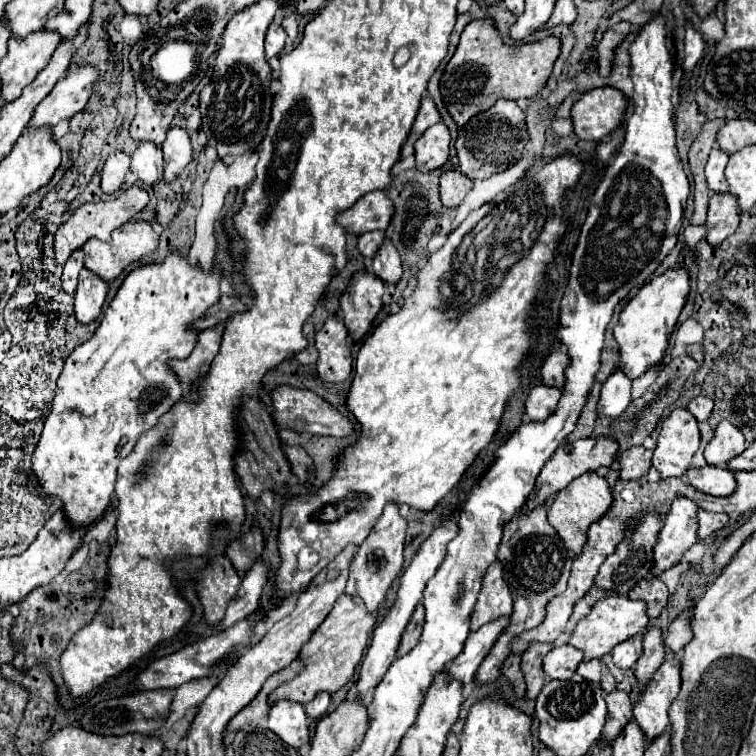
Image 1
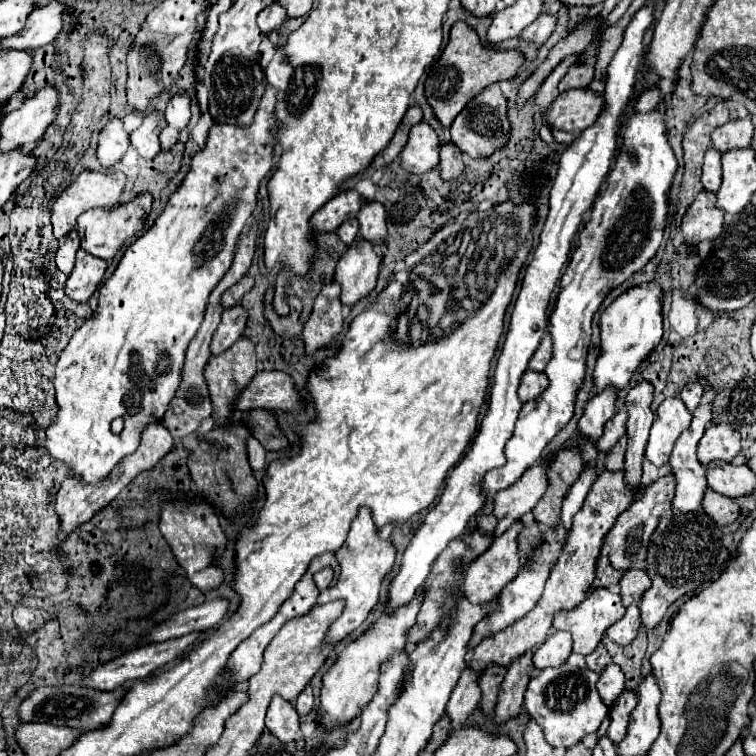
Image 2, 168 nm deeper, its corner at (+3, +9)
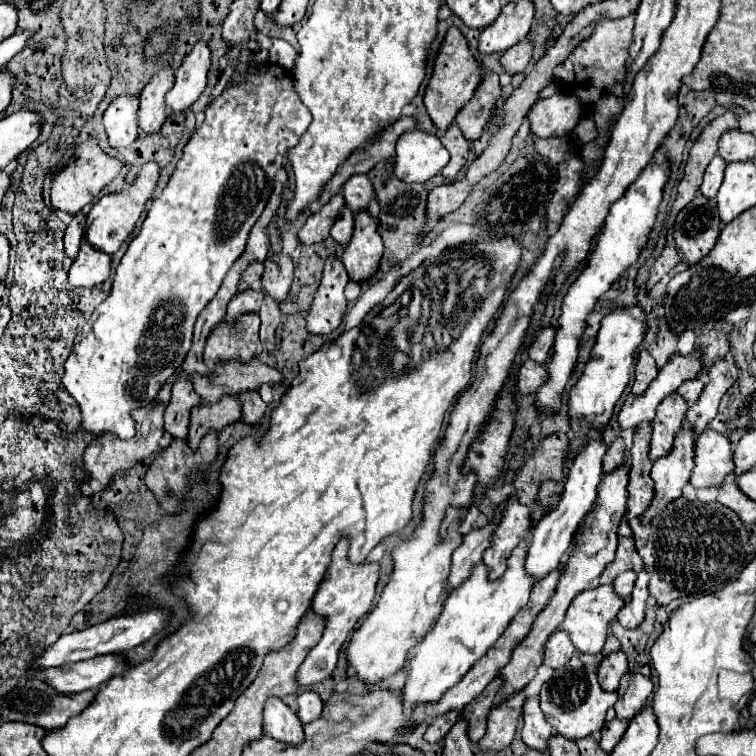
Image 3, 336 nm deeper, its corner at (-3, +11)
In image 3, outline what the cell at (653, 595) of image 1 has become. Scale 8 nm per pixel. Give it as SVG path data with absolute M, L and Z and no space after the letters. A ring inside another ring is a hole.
M628 570L628 572L622 572L616 576L614 580L614 590L624 598L624 600L630 600L630 594L632 594L632 584L636 582L636 572L634 570Z

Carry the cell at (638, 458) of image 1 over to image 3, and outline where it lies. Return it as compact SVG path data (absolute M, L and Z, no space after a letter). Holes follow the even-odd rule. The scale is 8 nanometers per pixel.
M618 436L604 456L604 474L614 472L624 462L624 456L626 456L626 444L624 444L622 436Z

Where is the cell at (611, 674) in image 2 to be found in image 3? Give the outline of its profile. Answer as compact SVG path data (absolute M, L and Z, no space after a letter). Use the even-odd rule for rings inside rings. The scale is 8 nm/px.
M612 652L598 666L600 686L604 690L610 690L610 692L618 690L618 684L620 684L620 680L622 680L624 674L628 674L628 660L626 660L624 652Z

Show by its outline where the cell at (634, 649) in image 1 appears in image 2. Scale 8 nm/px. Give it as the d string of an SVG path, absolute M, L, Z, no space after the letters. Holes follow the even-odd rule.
M630 604L628 610L626 610L626 614L624 614L624 618L620 618L618 622L614 622L614 624L606 630L606 634L608 634L614 642L620 642L620 644L624 646L626 642L632 642L632 640L636 638L640 624L642 624L642 622L640 622L640 610L638 610L638 606L636 606L636 604Z

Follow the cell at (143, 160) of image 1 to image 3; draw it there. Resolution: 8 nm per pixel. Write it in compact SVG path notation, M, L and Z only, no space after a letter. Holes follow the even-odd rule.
M164 68L152 76L152 80L144 86L140 94L140 110L138 110L138 126L144 134L156 134L166 120L166 104L164 96L174 84L174 74Z

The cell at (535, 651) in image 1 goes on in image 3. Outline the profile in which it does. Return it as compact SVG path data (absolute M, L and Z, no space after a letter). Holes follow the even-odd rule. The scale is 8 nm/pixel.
M516 692L510 698L504 698L502 702L498 702L490 710L488 730L478 742L480 750L502 750L512 742L524 702L526 702L524 692Z

